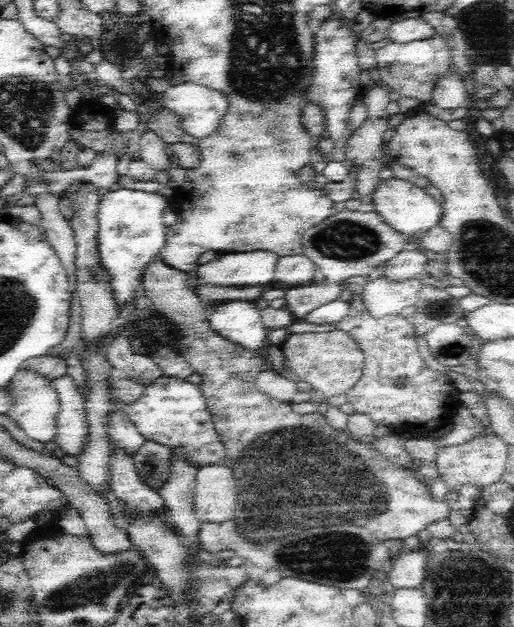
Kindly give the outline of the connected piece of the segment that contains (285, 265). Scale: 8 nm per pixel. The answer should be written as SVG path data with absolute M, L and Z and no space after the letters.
M306 255L285 256L277 263L274 283L281 283L285 289L308 287L316 281L316 273L316 264L313 264Z

